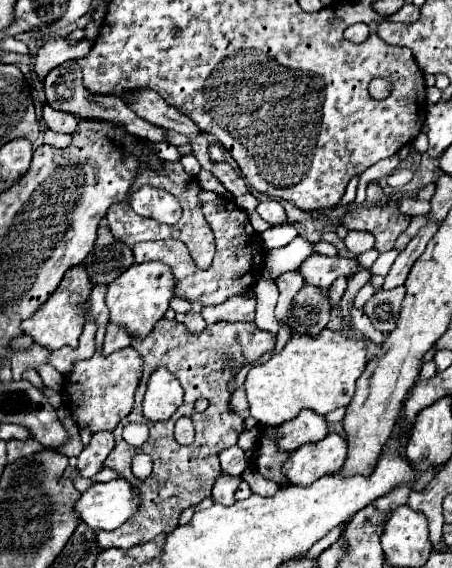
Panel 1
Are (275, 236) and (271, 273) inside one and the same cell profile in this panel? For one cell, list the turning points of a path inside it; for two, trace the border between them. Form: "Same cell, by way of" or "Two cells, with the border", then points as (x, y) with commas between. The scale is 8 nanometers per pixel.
Two cells, with the border (264, 251), (287, 247), (297, 236), (299, 236)

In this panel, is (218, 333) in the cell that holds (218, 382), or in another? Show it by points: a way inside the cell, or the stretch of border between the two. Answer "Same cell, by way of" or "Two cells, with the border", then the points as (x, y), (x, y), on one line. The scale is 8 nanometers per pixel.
Same cell, by way of (226, 375)

